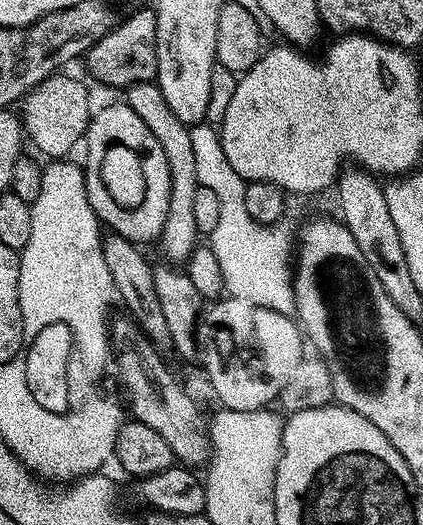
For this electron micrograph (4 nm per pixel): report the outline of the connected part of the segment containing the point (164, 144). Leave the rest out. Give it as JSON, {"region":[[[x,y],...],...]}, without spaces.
{"region":[[[144,81],[129,85],[124,91],[124,101],[144,119],[148,131],[156,135],[156,143],[164,151],[164,159],[168,159],[168,175],[170,176],[170,198],[168,199],[168,219],[164,219],[164,227],[160,238],[160,246],[166,252],[165,260],[170,263],[189,261],[192,251],[199,244],[200,234],[196,227],[196,218],[192,216],[198,176],[196,175],[196,159],[192,152],[191,126],[181,122],[168,107],[161,89],[154,81]]]}

